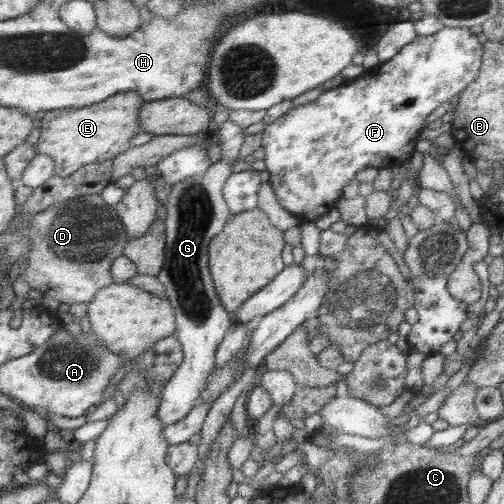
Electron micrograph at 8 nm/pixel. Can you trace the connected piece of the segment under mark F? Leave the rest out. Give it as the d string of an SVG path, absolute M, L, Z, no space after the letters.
M444 26L435 34L429 36L416 36L409 44L402 46L399 52L387 62L379 63L376 66L364 70L362 74L353 80L347 80L336 88L323 91L313 102L291 107L285 114L281 114L271 124L265 125L261 137L261 147L263 148L265 171L269 172L269 185L273 188L273 195L278 199L281 208L287 210L292 216L297 216L301 222L315 222L325 215L330 209L335 208L335 204L342 198L343 187L355 177L357 172L373 167L376 169L386 169L388 167L401 166L404 161L410 160L411 153L415 151L415 142L419 139L419 134L424 128L425 119L433 112L441 102L448 101L451 96L462 91L476 76L481 64L481 43L477 37L469 32L468 28L451 28Z

